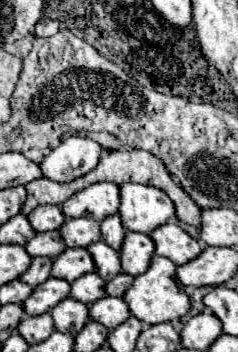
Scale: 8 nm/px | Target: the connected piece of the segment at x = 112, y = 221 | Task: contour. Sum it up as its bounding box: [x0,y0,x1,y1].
[99,214,125,250]

